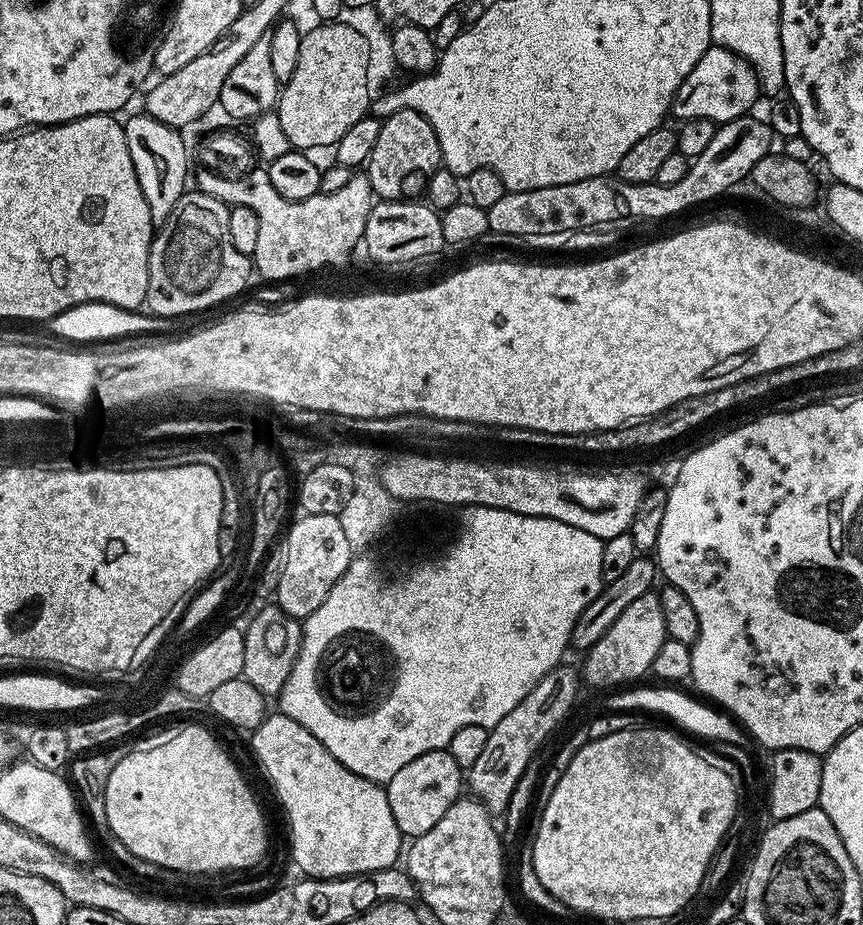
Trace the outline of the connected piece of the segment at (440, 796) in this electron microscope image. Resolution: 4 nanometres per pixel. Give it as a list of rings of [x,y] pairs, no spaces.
[[[443,748],[418,754],[414,762],[406,762],[406,766],[402,766],[402,770],[398,770],[386,785],[390,810],[394,814],[394,822],[398,822],[401,837],[415,838],[426,834],[426,830],[434,830],[442,814],[461,799],[460,784],[462,788],[465,780],[465,773],[458,762]]]

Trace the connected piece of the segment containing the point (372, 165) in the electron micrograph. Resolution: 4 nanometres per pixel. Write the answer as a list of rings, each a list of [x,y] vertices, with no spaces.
[[[398,110],[383,117],[378,142],[370,150],[366,175],[380,200],[416,200],[427,189],[428,180],[442,166],[434,126],[414,110]]]

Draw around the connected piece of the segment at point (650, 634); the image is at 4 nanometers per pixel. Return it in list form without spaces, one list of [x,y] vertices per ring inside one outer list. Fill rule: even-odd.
[[[655,591],[642,594],[642,598],[630,602],[630,606],[626,606],[626,610],[614,618],[614,626],[610,626],[610,630],[606,630],[606,634],[602,634],[602,638],[587,649],[588,661],[584,664],[584,672],[582,668],[583,679],[587,683],[589,680],[596,688],[607,690],[643,681],[640,679],[651,673],[654,657],[658,655],[658,650],[662,650],[662,644],[667,639],[666,618],[662,614],[659,595]]]

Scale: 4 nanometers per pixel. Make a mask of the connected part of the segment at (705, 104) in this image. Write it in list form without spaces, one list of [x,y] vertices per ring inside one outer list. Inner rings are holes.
[[[709,46],[706,54],[698,58],[698,66],[694,66],[690,74],[686,74],[682,86],[678,86],[678,90],[672,95],[670,112],[680,122],[706,118],[719,126],[739,116],[749,115],[759,96],[762,96],[760,80],[750,62],[725,48]]]

